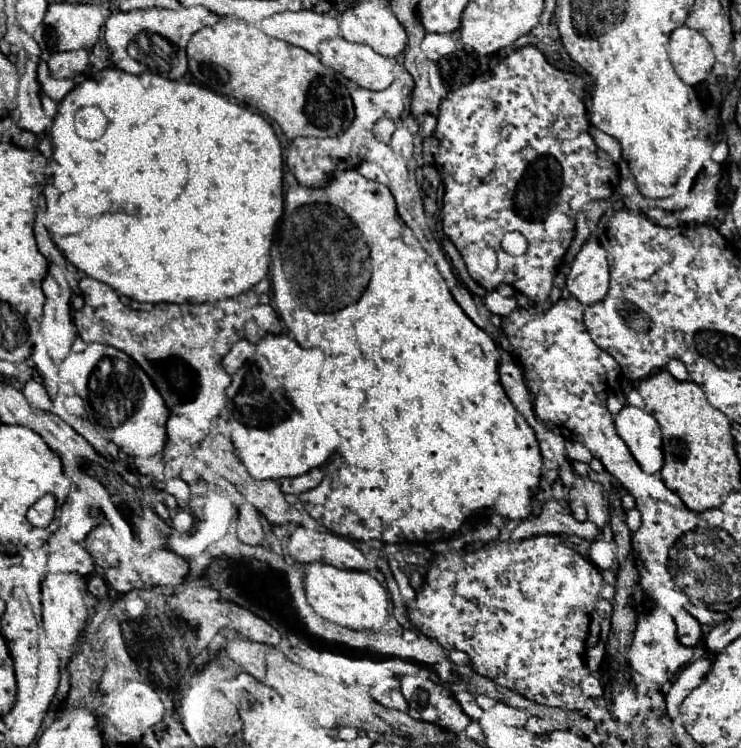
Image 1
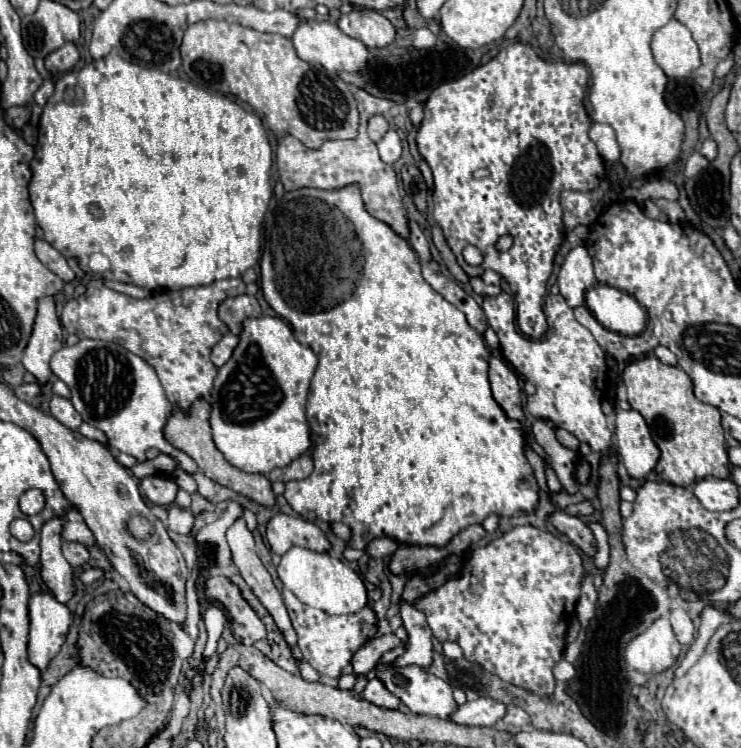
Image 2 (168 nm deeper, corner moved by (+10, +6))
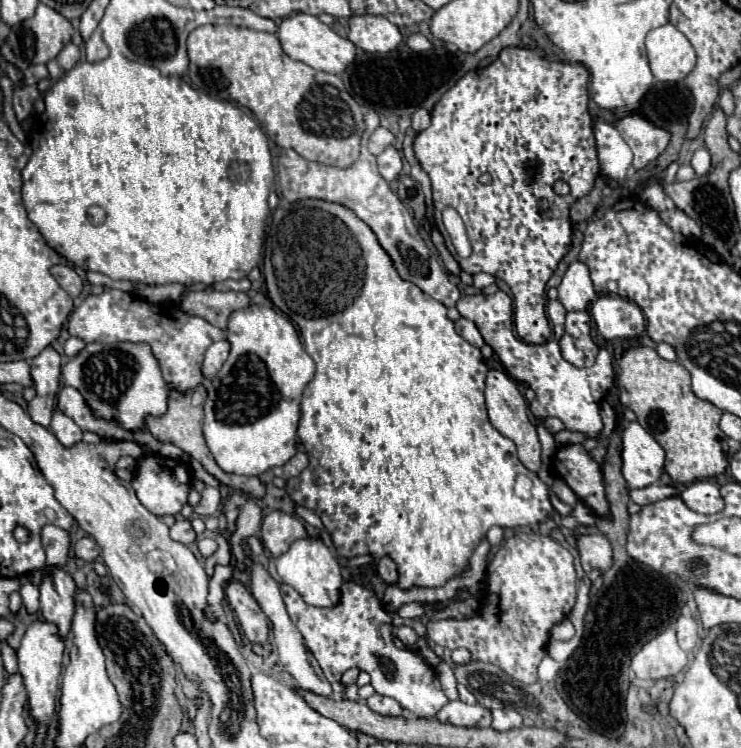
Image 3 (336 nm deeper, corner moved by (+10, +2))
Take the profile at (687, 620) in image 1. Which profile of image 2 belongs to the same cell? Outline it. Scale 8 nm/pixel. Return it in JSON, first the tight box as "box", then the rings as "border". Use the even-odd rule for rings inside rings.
{"box":[670,608,694,644],"border":[[[676,608],[670,612],[670,622],[672,622],[672,628],[674,628],[678,642],[690,644],[692,636],[694,636],[694,626],[692,626],[692,620],[688,618],[688,614],[682,608]]]}

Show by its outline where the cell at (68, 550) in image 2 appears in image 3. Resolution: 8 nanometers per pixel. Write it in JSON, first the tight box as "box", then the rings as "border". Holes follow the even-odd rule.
{"box":[74,536,100,562],"border":[[[86,536],[86,538],[80,538],[80,540],[76,542],[74,552],[76,552],[78,558],[88,560],[88,562],[92,562],[92,560],[96,560],[96,558],[100,556],[100,548],[98,548],[96,540],[94,540],[94,538],[88,538],[88,536]]]}

